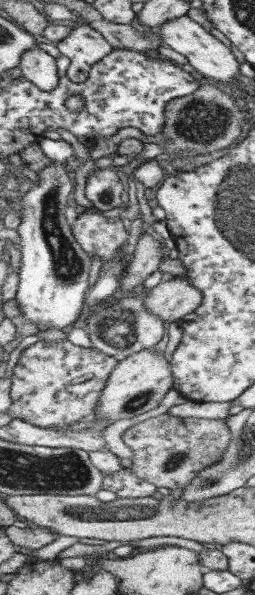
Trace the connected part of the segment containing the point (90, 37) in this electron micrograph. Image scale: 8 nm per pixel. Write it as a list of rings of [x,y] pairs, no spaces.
[[[88,23],[78,24],[63,41],[56,43],[61,56],[69,58],[68,76],[76,83],[86,83],[95,63],[111,52],[112,46]]]

